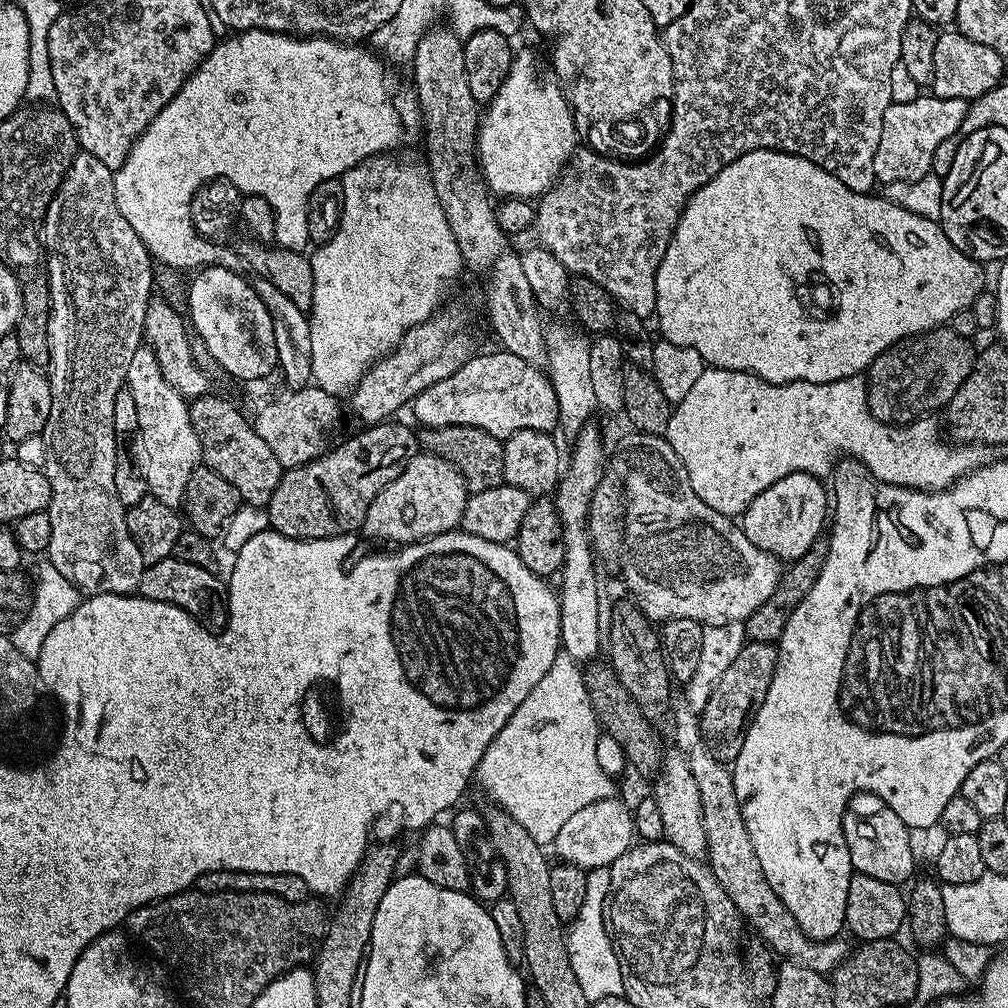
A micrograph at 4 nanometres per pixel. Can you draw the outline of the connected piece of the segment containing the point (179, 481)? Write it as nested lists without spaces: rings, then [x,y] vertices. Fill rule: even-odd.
[[[147,346],[134,350],[134,358],[130,358],[126,387],[130,390],[130,394],[134,394],[134,406],[138,406],[138,441],[140,440],[141,448],[137,447],[134,455],[137,468],[146,478],[148,495],[158,498],[158,502],[166,506],[179,509],[184,502],[186,482],[190,482],[190,474],[194,474],[194,470],[202,464],[198,434],[194,434],[194,426],[188,413],[189,401],[180,396],[178,390],[170,386],[170,382],[166,382],[162,366],[158,366],[158,358],[154,358],[152,349]]]

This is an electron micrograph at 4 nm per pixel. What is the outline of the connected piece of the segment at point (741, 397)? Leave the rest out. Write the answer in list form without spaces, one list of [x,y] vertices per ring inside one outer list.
[[[708,366],[705,367],[702,378],[698,378],[698,382],[694,382],[690,394],[686,394],[686,398],[682,398],[682,402],[675,404],[667,417],[666,439],[670,442],[670,446],[674,446],[674,454],[678,454],[678,458],[682,458],[682,466],[686,466],[686,474],[690,478],[690,486],[694,486],[694,494],[698,494],[698,498],[702,498],[702,502],[706,502],[706,506],[718,510],[718,514],[740,518],[743,517],[745,508],[750,506],[750,502],[754,502],[754,498],[758,498],[758,494],[762,494],[763,488],[774,486],[774,482],[786,478],[786,474],[805,472],[821,478],[831,477],[832,467],[836,465],[839,456],[865,464],[868,473],[874,479],[882,481],[883,484],[893,484],[899,488],[917,488],[920,492],[942,492],[945,488],[952,487],[960,477],[968,475],[973,468],[989,463],[990,455],[988,456],[989,449],[987,447],[979,444],[957,444],[949,442],[947,439],[944,441],[940,437],[940,432],[936,429],[934,421],[935,419],[925,418],[903,426],[878,422],[872,417],[868,409],[868,385],[863,375],[842,378],[838,382],[830,382],[829,384],[806,382],[805,380],[795,380],[789,384],[771,384],[762,378],[751,376],[749,372],[735,372],[734,370]]]

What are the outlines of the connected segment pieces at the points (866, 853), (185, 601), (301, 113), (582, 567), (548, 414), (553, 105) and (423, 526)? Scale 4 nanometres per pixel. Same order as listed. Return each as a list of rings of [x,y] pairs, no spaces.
[[[883,806],[877,809],[877,812],[868,812],[860,817],[845,815],[844,837],[850,862],[856,872],[870,874],[870,878],[878,878],[878,882],[907,885],[913,879],[912,871],[916,868],[916,852],[912,849],[913,833],[906,826],[906,822],[902,822],[902,818],[894,814],[894,810]]]
[[[168,556],[162,562],[154,562],[145,567],[139,595],[147,600],[157,600],[178,606],[195,618],[197,624],[209,630],[223,630],[228,627],[228,589],[223,579],[215,572],[207,572],[201,566],[190,565]]]
[[[252,28],[248,32],[232,34],[229,40],[221,39],[213,47],[213,50],[195,72],[188,77],[188,80],[170,98],[166,107],[157,114],[150,122],[150,126],[134,142],[134,146],[128,151],[128,157],[122,167],[115,169],[114,175],[114,198],[118,202],[118,210],[122,210],[122,218],[130,222],[130,227],[134,229],[134,234],[142,238],[149,256],[158,260],[164,252],[164,240],[168,244],[176,244],[176,252],[167,254],[164,266],[172,270],[182,272],[182,270],[199,270],[204,267],[218,267],[237,272],[241,269],[242,261],[237,249],[224,246],[216,240],[199,235],[193,224],[193,216],[190,211],[192,188],[200,184],[200,180],[206,180],[204,176],[220,176],[224,172],[224,179],[232,176],[230,182],[236,180],[235,184],[240,184],[245,196],[261,196],[270,202],[270,210],[274,210],[274,240],[279,247],[291,252],[303,253],[304,247],[309,247],[308,239],[308,196],[323,180],[334,180],[343,177],[354,166],[358,166],[362,161],[369,160],[372,156],[380,153],[380,132],[402,132],[402,122],[400,122],[400,112],[396,109],[396,100],[392,97],[392,80],[388,77],[389,65],[375,51],[361,46],[356,42],[345,42],[334,40],[327,36],[309,36],[301,38],[295,34],[285,34],[283,32],[263,32],[260,28]]]
[[[585,426],[581,432],[576,436],[576,442],[572,445],[570,449],[570,455],[572,457],[567,457],[566,460],[566,474],[561,475],[560,483],[557,484],[556,490],[554,493],[554,503],[556,506],[556,510],[560,515],[560,521],[562,522],[562,530],[564,531],[564,565],[560,567],[558,573],[558,580],[561,580],[560,588],[558,584],[558,595],[560,598],[560,647],[562,649],[563,655],[568,656],[574,661],[577,665],[584,666],[589,662],[595,661],[597,659],[596,656],[599,652],[602,652],[602,626],[600,630],[600,584],[596,581],[596,572],[592,569],[592,564],[594,565],[594,557],[592,554],[592,545],[588,542],[588,507],[590,506],[590,498],[594,494],[594,490],[598,486],[598,482],[601,478],[606,475],[606,468],[604,468],[604,444],[600,441],[600,432],[596,428],[592,428],[593,426]]]
[[[503,350],[485,356],[473,354],[450,378],[442,378],[442,382],[434,382],[434,386],[419,392],[411,401],[411,408],[417,425],[474,426],[501,438],[513,436],[518,430],[551,433],[560,422],[560,407],[551,379],[537,365],[522,362],[522,358]]]
[[[517,51],[498,94],[483,109],[480,125],[476,129],[478,167],[488,192],[497,192],[497,197],[500,198],[529,202],[543,196],[560,179],[561,172],[577,151],[576,131],[578,125],[566,88],[556,75],[555,68],[536,52]]]
[[[417,454],[409,460],[402,474],[398,474],[398,478],[394,478],[394,482],[385,486],[378,498],[370,502],[363,535],[373,536],[376,540],[389,540],[392,546],[403,546],[459,529],[469,495],[462,474],[458,474],[450,462],[437,456]]]

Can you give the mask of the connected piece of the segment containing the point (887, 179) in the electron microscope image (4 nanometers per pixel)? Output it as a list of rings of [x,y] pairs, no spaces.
[[[921,94],[916,97],[914,102],[902,102],[901,104],[891,104],[886,110],[886,114],[882,118],[882,138],[878,142],[878,154],[874,154],[874,174],[876,175],[877,181],[881,185],[891,186],[894,184],[905,184],[911,180],[917,180],[923,176],[929,175],[932,170],[932,163],[934,162],[934,150],[938,150],[938,146],[942,146],[942,142],[946,142],[946,138],[956,136],[960,132],[962,126],[962,118],[966,118],[968,113],[969,101],[963,100],[962,98],[938,98],[931,94]]]

